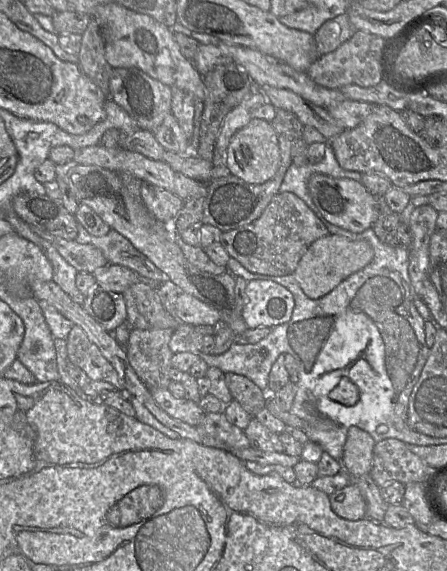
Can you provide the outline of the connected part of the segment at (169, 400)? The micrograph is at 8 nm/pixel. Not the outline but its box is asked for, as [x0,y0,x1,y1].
[149,388,205,427]

